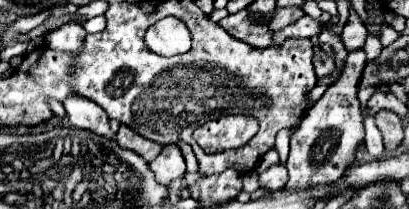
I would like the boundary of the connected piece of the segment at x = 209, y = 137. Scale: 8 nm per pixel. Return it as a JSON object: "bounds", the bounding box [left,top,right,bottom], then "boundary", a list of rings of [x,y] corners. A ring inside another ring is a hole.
{"bounds":[194,116,258,154],"boundary":[[[220,116],[194,130],[198,146],[212,154],[230,148],[242,148],[258,132],[258,122],[252,116]]]}

